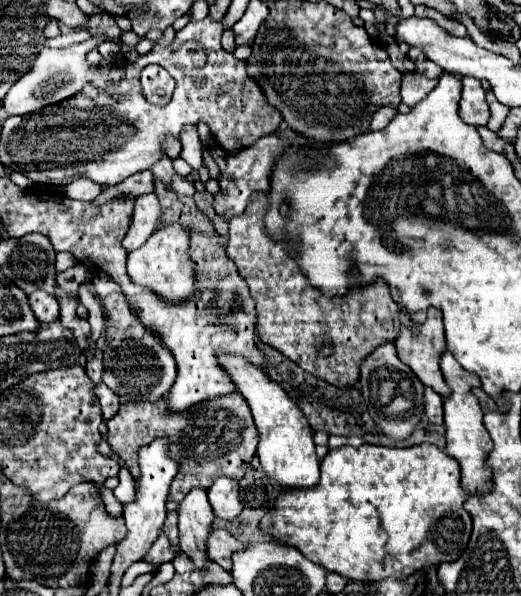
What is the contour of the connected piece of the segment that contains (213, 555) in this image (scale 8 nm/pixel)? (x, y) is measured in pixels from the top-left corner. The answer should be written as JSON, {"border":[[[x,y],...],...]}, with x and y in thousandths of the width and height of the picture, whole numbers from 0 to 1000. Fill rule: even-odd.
{"border":[[[411,889],[399,899],[399,936],[407,943],[418,943],[430,956],[445,953],[445,926],[472,919],[464,909],[457,909],[445,896],[434,889]]]}

